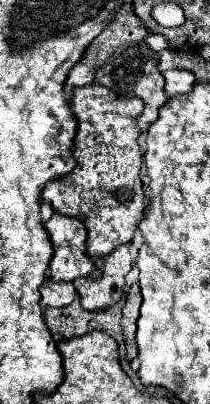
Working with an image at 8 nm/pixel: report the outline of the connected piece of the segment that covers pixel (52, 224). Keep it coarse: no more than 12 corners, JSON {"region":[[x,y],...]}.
{"region":[[54,213],[50,279],[98,277],[80,219]]}

